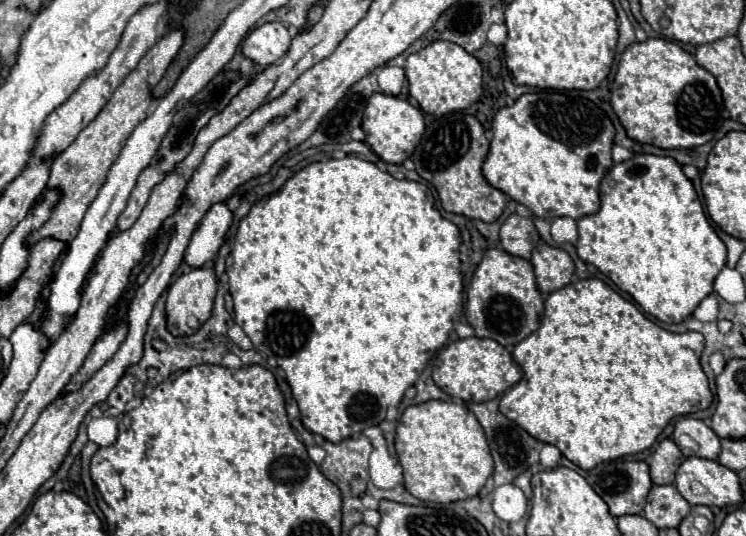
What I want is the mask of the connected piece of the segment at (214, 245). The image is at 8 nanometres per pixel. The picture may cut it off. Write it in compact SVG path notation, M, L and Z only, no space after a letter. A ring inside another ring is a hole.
M224 203L212 205L210 211L200 221L200 225L196 227L186 247L184 261L194 269L204 267L204 263L208 263L218 253L230 225L232 225L232 213L228 211L228 207Z

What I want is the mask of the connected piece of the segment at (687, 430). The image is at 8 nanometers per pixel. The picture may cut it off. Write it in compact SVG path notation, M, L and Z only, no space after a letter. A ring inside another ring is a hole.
M680 417L674 429L674 439L678 439L680 435L690 435L698 443L698 451L694 453L696 457L718 459L720 437L708 425L704 425L704 421L694 417Z

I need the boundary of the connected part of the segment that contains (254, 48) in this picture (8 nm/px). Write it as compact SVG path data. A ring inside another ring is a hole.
M264 23L250 31L250 35L244 39L242 53L250 57L256 65L266 67L280 61L288 53L290 41L292 37L282 23Z

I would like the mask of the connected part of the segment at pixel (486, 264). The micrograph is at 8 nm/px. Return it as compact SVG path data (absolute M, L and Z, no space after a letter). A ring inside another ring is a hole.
M496 247L484 253L484 259L472 275L466 297L466 319L474 327L476 337L494 339L502 347L516 347L532 331L536 331L544 311L544 301L536 289L532 263L522 257L510 257Z

